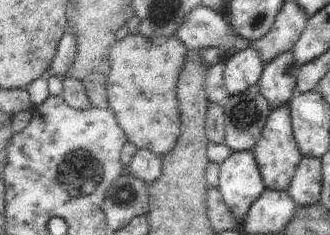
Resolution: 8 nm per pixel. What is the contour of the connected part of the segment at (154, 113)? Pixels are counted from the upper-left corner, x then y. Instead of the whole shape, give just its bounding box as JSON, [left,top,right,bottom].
[106,33,187,156]

